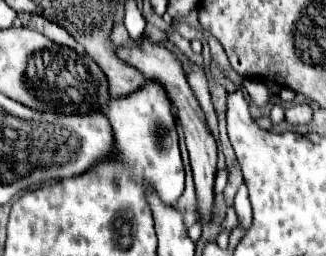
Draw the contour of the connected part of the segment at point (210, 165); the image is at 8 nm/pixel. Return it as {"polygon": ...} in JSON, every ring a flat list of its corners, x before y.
{"polygon":[[143,38,139,44,131,48,117,48,117,56,125,60,127,64,133,64,133,68,141,70,147,80,157,80,161,86,165,86,165,92,169,94,169,100,173,100,173,116,177,116,177,122,181,124,185,132,185,144,189,152,189,162,195,178,195,190,197,190,197,202,201,210,201,224,205,224,211,218,211,208,213,208,213,182,215,182,215,170,217,170,217,144,215,138,209,132,209,126,205,122,205,114,193,96,193,90,187,82,187,76,183,72,183,66,179,58,167,50,165,46,159,46,157,42,151,42]]}

